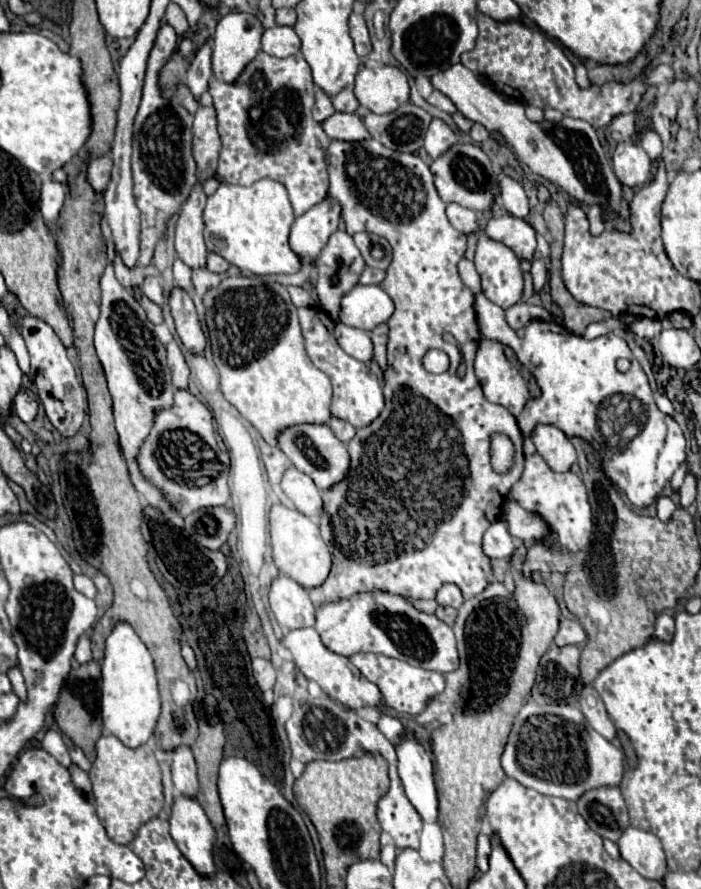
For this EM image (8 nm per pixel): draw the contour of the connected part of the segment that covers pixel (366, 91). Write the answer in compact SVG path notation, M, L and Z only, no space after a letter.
M380 66L376 70L360 68L354 94L358 102L374 114L388 114L408 102L410 86L406 74L396 66Z

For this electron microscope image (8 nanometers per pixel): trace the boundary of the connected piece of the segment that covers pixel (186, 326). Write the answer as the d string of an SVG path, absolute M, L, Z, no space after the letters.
M174 288L170 294L170 308L172 308L176 332L182 340L182 344L186 346L186 350L190 354L204 356L206 336L198 322L198 314L196 314L192 298L186 292L180 292L180 288Z

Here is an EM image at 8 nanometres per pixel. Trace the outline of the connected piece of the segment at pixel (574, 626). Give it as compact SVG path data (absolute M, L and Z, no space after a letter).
M562 618L560 620L560 630L554 638L554 642L562 648L562 646L568 646L568 644L584 644L586 642L586 632L582 628L582 624L578 620L568 620L568 618Z

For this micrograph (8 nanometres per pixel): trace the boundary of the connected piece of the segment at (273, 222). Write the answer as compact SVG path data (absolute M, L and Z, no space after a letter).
M262 178L252 186L220 182L204 208L204 240L210 252L224 256L230 264L252 274L296 274L302 266L300 256L290 248L288 234L294 210L284 184Z

